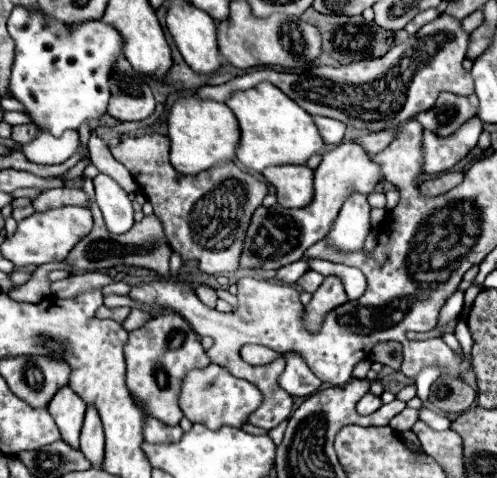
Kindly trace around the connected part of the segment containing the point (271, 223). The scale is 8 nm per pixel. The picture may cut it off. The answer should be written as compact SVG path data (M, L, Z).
M342 142L336 148L330 148L322 164L314 172L314 196L312 204L304 208L280 208L278 204L272 208L260 206L248 226L244 248L240 254L238 270L278 270L286 264L292 264L304 256L304 252L322 240L332 230L332 220L338 216L344 200L352 190L362 194L370 194L380 178L380 166L374 164L368 154L354 142Z

